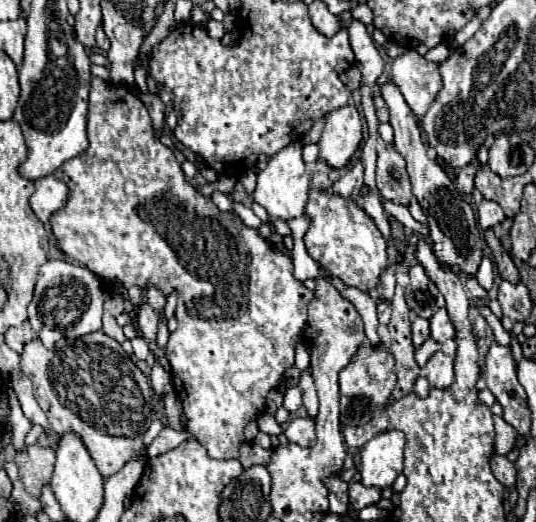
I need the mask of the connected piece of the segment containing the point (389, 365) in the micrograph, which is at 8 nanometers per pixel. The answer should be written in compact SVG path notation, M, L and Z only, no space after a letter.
M386 343L380 345L362 345L358 353L350 361L350 365L340 373L340 423L342 425L366 425L374 419L388 403L392 391L396 387L396 359Z

